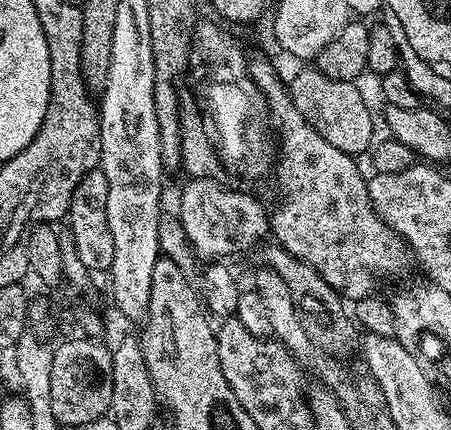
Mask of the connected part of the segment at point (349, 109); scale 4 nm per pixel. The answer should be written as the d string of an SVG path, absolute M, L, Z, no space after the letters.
M303 66L303 69L289 80L289 91L297 110L305 114L307 124L325 138L325 142L337 146L337 150L358 157L372 147L375 136L375 120L371 117L371 108L363 97L358 83L350 80L338 80L321 74L314 66Z

